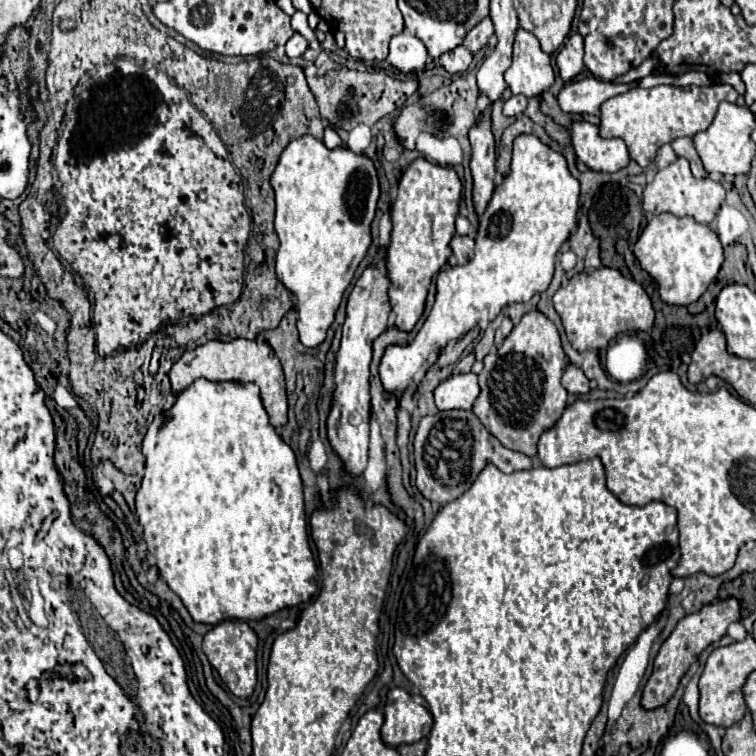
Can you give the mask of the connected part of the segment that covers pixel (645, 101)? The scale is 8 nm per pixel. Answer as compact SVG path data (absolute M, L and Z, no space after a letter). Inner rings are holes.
M715 84L705 88L681 88L681 86L655 86L655 88L631 88L619 96L613 96L601 104L601 138L621 138L627 144L631 160L639 166L649 166L655 160L655 152L675 138L695 136L705 130L717 112L719 102L737 102L733 86Z

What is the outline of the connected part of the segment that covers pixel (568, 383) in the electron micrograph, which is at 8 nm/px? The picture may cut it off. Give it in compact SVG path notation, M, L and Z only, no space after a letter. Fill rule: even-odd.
M567 364L561 382L571 394L585 394L591 390L591 382L587 380L587 376L583 376L583 370L575 364Z

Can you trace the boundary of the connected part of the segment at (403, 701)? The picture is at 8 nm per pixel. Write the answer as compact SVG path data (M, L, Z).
M393 688L387 694L383 716L385 722L381 736L389 746L417 742L423 736L429 736L433 726L431 712L425 706L417 704L403 688Z

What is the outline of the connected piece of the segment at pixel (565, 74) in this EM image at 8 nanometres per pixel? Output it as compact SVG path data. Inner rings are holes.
M579 32L571 34L565 46L559 50L557 68L563 80L569 80L583 70L583 36Z

